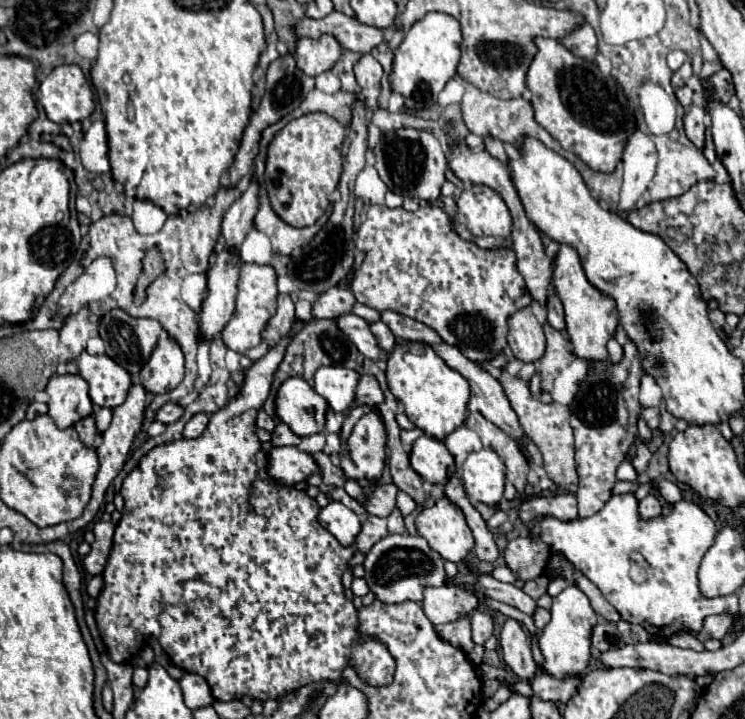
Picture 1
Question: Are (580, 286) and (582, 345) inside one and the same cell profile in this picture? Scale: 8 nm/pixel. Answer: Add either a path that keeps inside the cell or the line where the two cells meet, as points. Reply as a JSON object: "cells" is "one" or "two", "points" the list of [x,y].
{"cells":"one","points":[[580,301]]}

